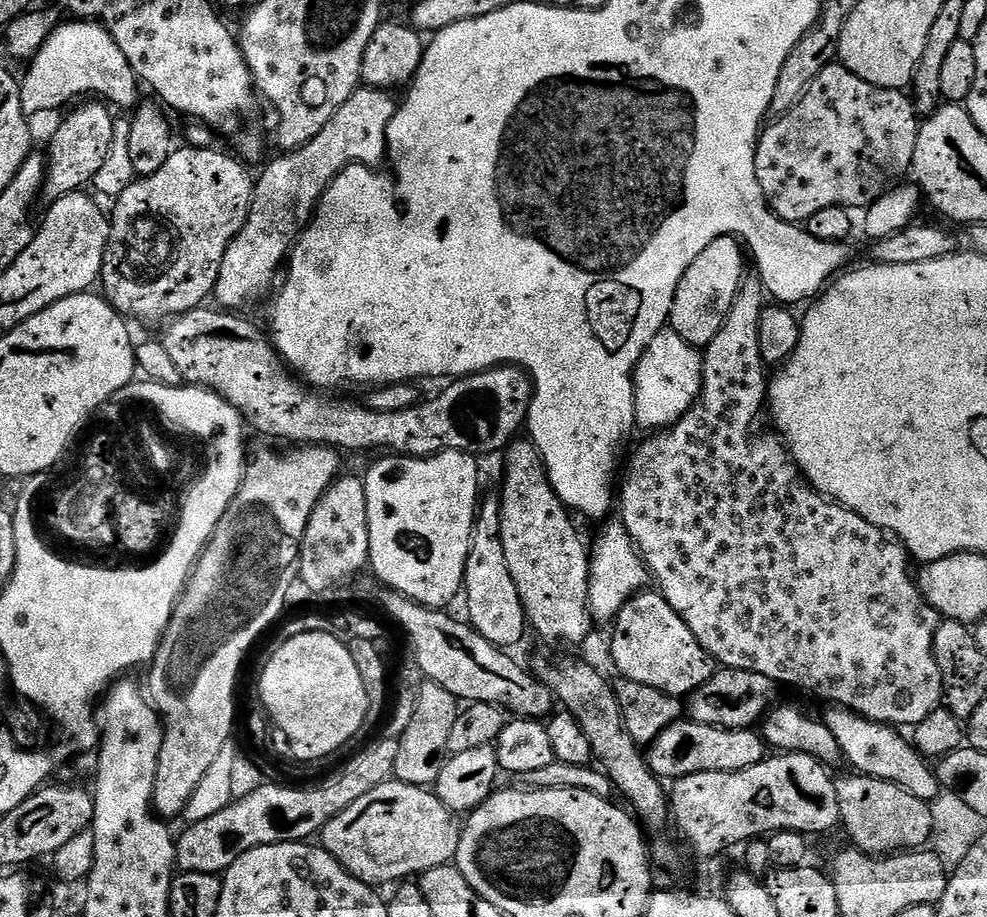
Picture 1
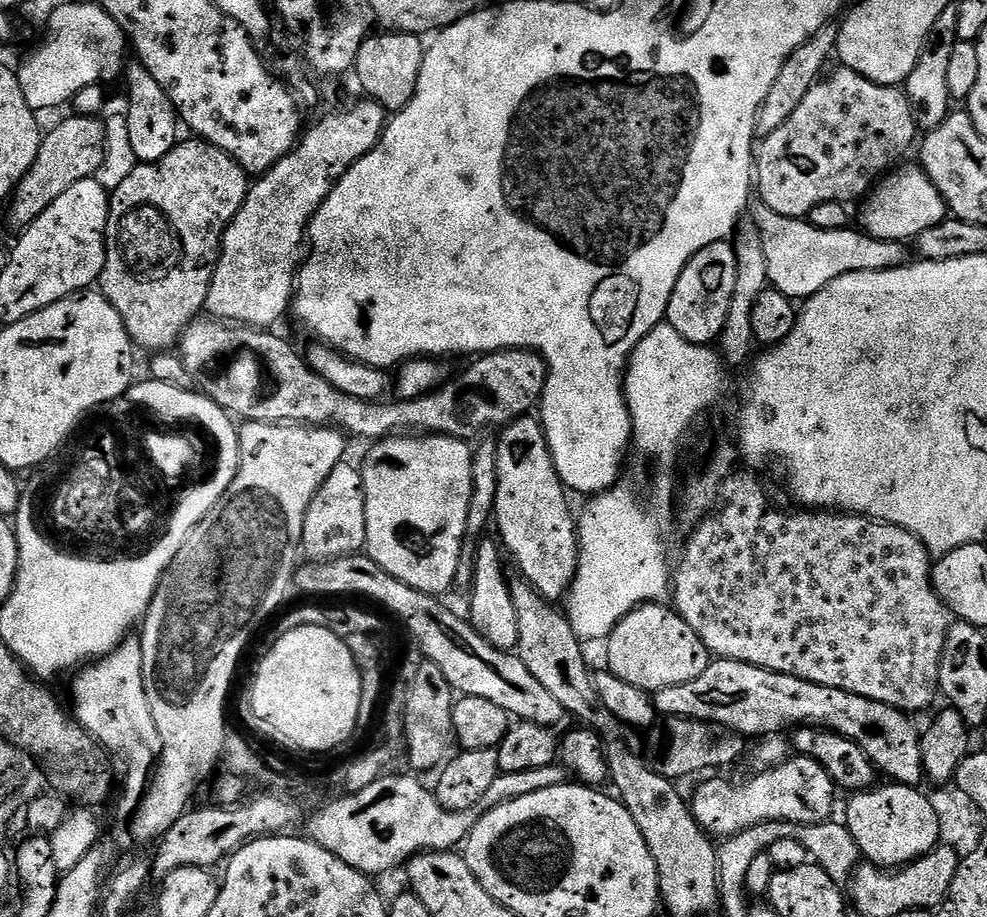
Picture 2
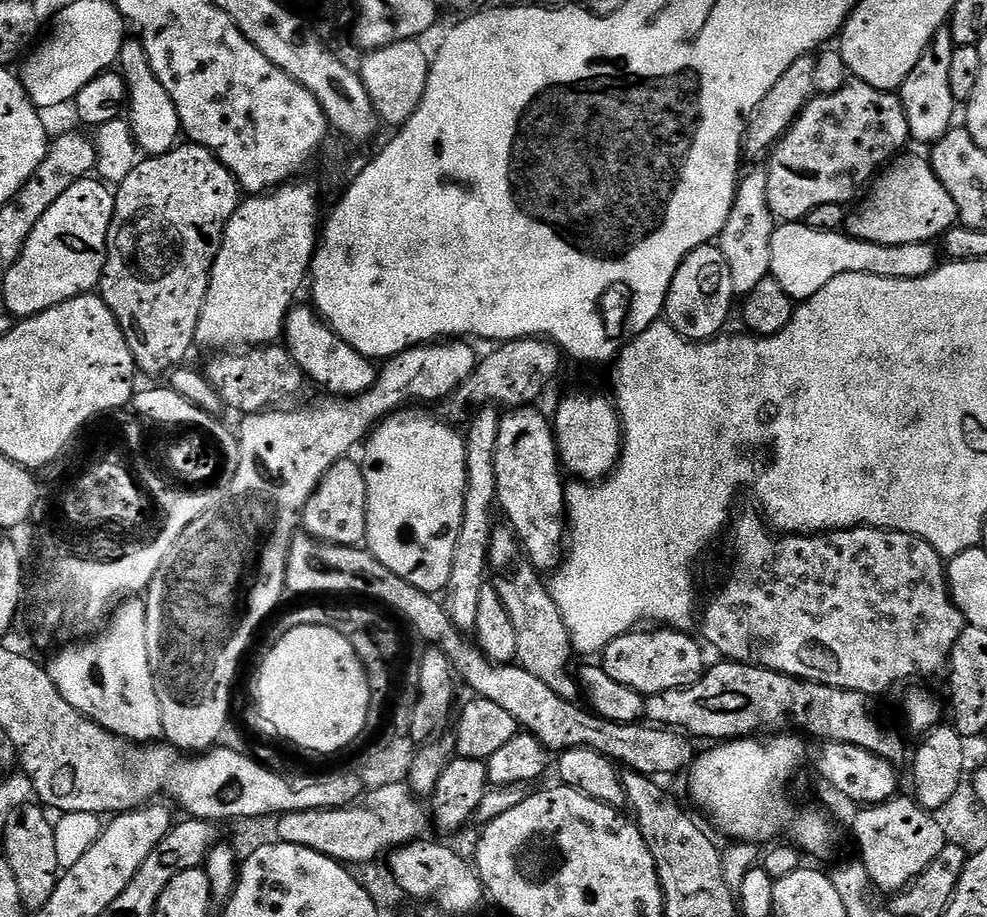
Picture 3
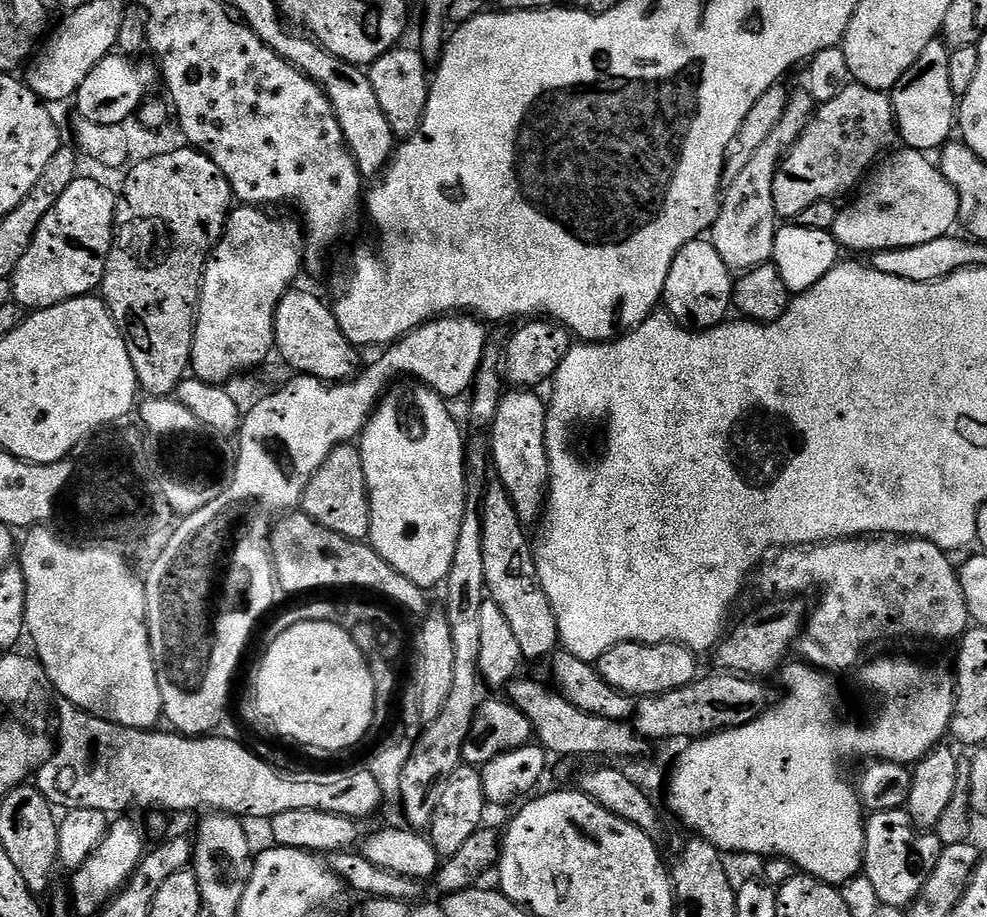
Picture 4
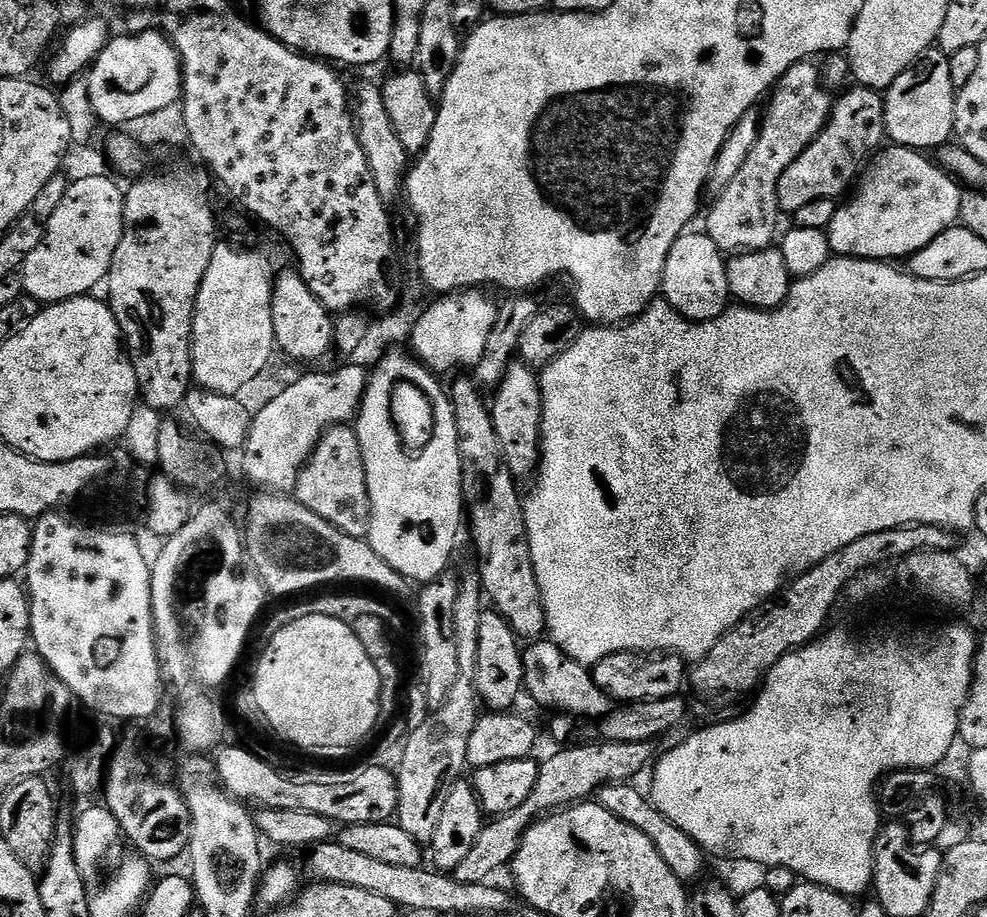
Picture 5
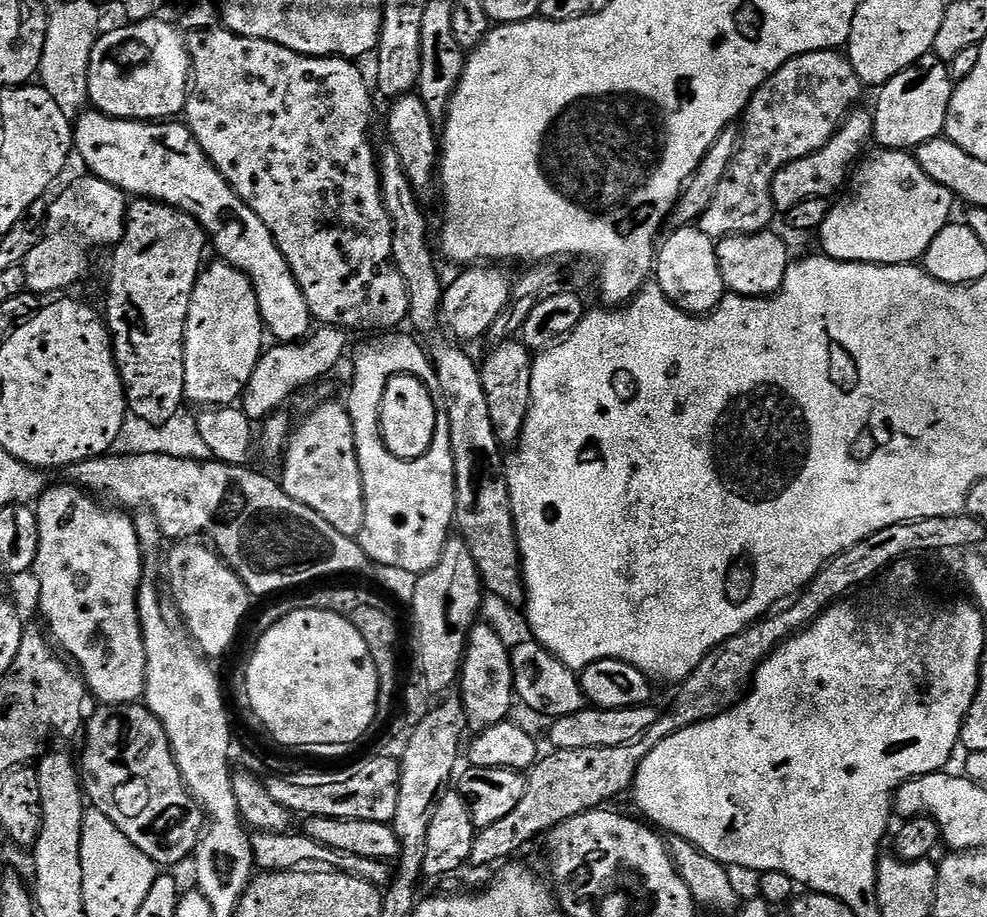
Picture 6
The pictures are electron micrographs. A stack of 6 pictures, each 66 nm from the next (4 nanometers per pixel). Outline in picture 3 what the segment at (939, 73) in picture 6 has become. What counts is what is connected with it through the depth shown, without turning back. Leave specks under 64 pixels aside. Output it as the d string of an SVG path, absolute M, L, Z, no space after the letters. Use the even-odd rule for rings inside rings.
M948 26L937 30L934 38L930 38L922 58L918 58L918 66L910 70L906 82L898 90L900 101L906 110L909 137L913 141L921 140L925 146L931 146L941 140L954 124L952 115L958 108L958 102L954 94L950 94L950 61L956 45Z

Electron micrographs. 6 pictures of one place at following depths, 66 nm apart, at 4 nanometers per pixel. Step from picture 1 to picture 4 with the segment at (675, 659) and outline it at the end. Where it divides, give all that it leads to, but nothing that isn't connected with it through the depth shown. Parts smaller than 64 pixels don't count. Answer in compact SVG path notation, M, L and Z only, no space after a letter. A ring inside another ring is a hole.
M619 644L599 656L594 661L594 667L603 680L610 686L614 686L614 690L624 693L625 696L643 698L661 696L667 692L685 688L687 684L692 683L698 676L696 660L698 660L697 653L690 648L683 648L681 644Z

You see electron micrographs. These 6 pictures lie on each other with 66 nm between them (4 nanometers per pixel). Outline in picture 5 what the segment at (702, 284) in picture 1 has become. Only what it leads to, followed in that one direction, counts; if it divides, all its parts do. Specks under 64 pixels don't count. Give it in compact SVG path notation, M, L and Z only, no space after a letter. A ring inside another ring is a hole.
M685 231L674 242L674 246L670 246L670 254L660 279L662 296L674 311L688 320L713 320L723 314L730 304L726 256L718 246L714 246L707 231L692 231Z

